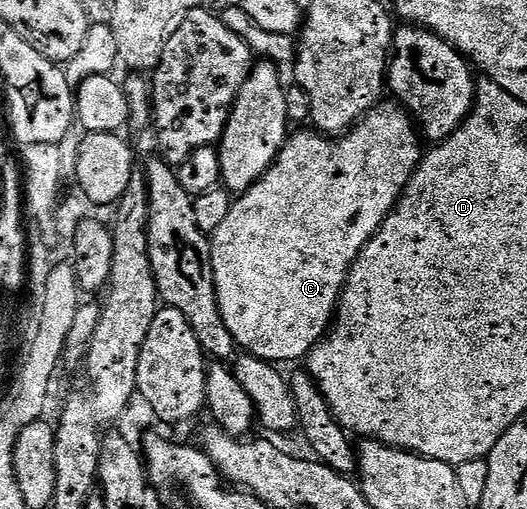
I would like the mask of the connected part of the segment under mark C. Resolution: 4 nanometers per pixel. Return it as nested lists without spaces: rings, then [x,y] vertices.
[[[381,103],[376,108],[370,109],[360,121],[354,124],[352,129],[336,139],[330,139],[316,131],[297,134],[294,132],[277,153],[277,158],[273,160],[270,169],[246,193],[240,194],[234,200],[231,211],[227,211],[227,219],[223,219],[220,227],[211,234],[214,283],[217,288],[218,307],[221,311],[222,321],[226,324],[226,329],[233,336],[236,344],[253,357],[274,363],[297,361],[300,357],[301,360],[308,358],[311,350],[321,341],[333,324],[337,302],[341,300],[341,292],[345,290],[345,280],[349,277],[351,267],[357,262],[357,256],[361,254],[365,244],[381,230],[381,225],[397,206],[398,199],[409,186],[414,171],[421,164],[423,141],[413,124],[412,117],[400,104],[385,104]]]

